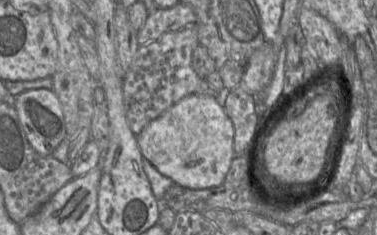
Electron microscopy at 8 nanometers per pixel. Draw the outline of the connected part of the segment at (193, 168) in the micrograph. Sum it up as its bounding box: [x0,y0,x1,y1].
[136,94,234,189]

